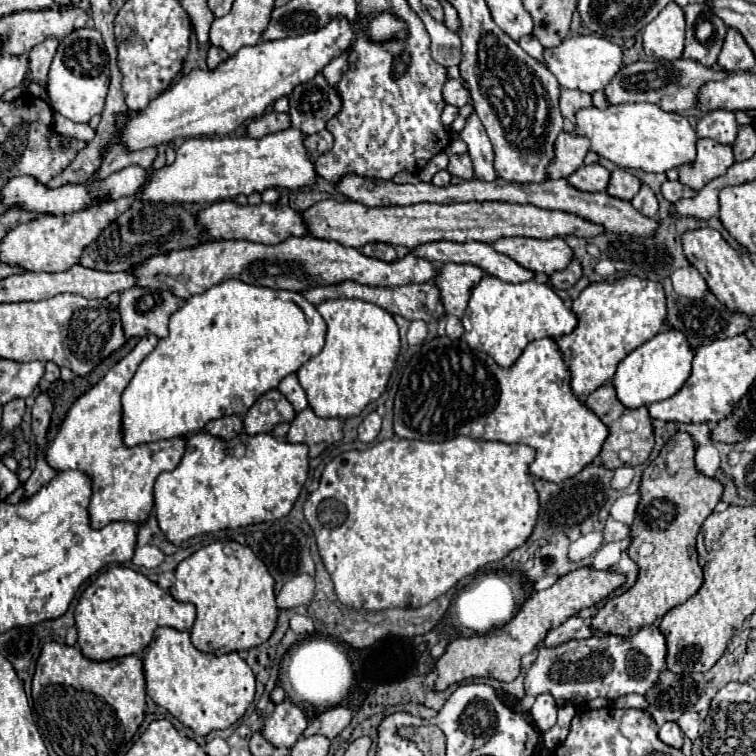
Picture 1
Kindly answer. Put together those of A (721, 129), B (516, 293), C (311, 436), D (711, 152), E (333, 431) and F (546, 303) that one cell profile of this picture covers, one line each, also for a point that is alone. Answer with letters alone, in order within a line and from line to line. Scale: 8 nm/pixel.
A
B F
C E
D

